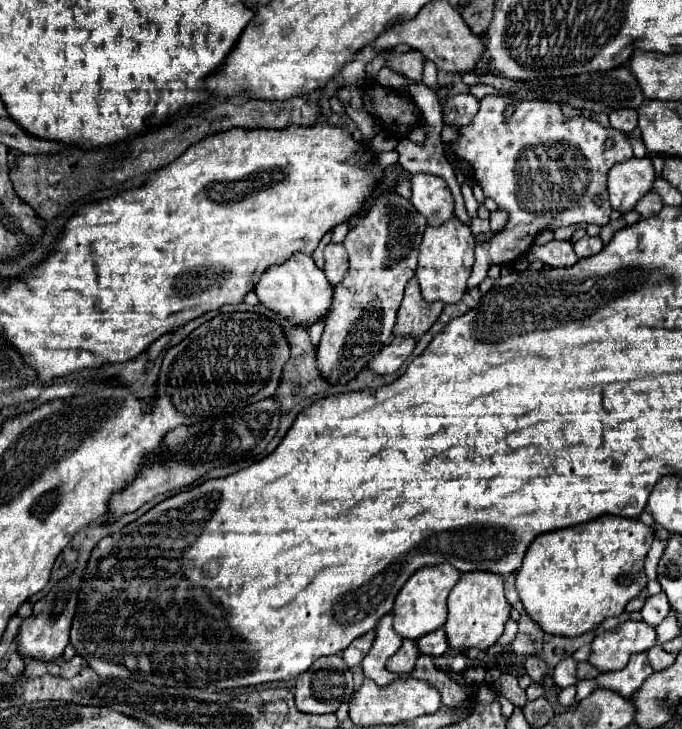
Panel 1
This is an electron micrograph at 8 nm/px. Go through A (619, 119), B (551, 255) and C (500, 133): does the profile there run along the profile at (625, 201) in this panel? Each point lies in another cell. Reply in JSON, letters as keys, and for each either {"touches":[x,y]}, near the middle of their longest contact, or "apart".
{"A":"apart","B":"apart","C":{"touches":[606,181]}}

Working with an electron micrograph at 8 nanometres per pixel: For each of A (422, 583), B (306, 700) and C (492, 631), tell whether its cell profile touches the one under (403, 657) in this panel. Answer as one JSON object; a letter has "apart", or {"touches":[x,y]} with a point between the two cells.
{"A":{"touches":[410,638]},"B":"apart","C":"apart"}

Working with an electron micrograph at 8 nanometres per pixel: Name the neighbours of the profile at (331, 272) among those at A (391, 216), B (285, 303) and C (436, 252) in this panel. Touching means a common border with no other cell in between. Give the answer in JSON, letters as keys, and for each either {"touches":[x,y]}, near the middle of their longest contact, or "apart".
{"A":{"touches":[347,267]},"B":{"touches":[327,277]},"C":"apart"}

